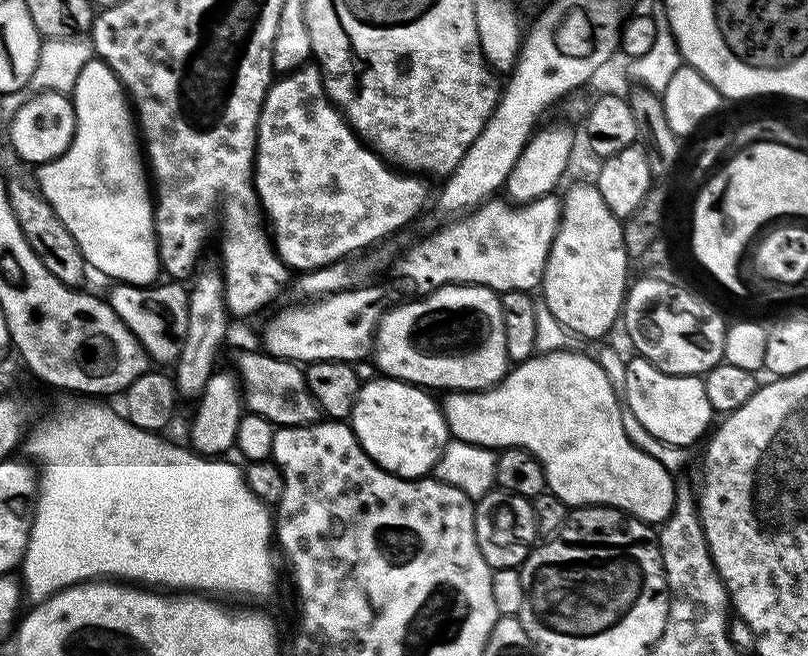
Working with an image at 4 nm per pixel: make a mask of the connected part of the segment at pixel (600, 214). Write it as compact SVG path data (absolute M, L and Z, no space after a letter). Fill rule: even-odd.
M595 183L576 184L562 196L560 225L544 267L544 279L540 281L539 291L544 292L544 304L548 307L549 314L576 336L596 340L599 336L606 335L615 324L617 327L621 319L624 297L630 287L630 257L624 245L624 227L622 220L603 201Z

